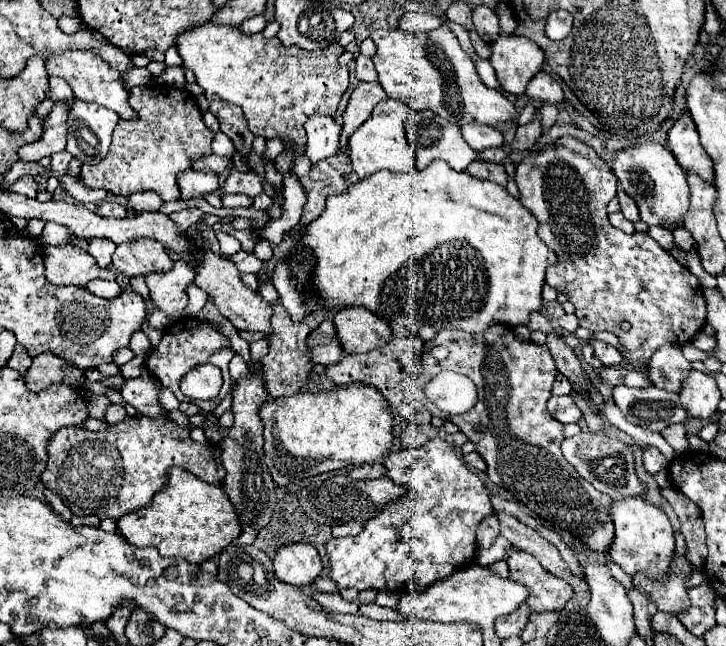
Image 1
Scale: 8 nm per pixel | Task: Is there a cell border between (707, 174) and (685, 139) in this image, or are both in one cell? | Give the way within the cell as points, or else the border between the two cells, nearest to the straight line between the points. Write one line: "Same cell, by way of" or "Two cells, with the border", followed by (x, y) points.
Same cell, by way of (690, 159)

